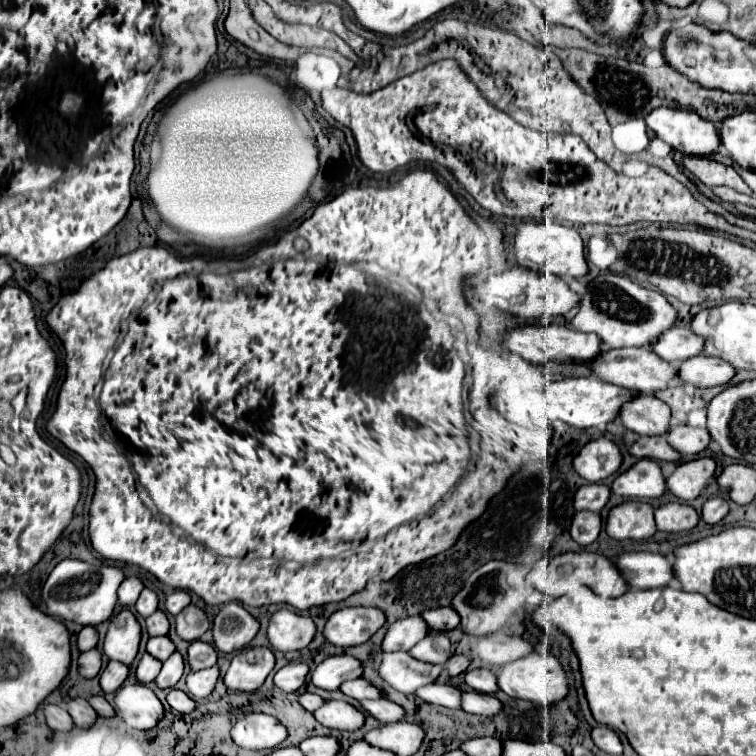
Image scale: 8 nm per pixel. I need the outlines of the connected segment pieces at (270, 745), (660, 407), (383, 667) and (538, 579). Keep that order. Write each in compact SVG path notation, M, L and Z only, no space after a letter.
M252 712L232 726L230 736L240 748L274 750L286 738L286 728L268 714Z
M638 392L636 398L632 398L630 402L626 402L620 408L616 420L624 428L628 428L640 436L666 434L666 430L670 426L670 410L654 394Z
M408 652L382 654L380 666L378 666L380 678L404 694L410 694L420 686L432 684L442 670L444 666L420 662L412 658Z
M566 552L566 554L556 554L552 558L542 558L532 566L528 574L528 582L550 598L562 596L568 584L584 584L594 594L610 596L610 598L616 598L624 594L624 590L628 590L628 584L624 582L624 578L620 578L620 572L616 570L614 562L594 552Z

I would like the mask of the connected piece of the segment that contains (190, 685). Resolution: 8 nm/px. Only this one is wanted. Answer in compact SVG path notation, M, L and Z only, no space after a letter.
M218 666L204 668L200 672L190 672L186 676L186 692L192 698L206 698L214 690L216 680L218 680Z

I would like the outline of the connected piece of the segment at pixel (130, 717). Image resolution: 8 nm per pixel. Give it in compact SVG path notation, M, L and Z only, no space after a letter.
M124 684L114 700L112 706L116 714L122 716L124 724L136 730L150 730L154 728L160 718L164 716L162 702L156 698L156 694L144 686L144 684Z

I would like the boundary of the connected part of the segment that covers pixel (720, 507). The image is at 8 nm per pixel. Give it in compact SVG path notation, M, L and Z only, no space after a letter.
M710 496L702 506L702 520L708 524L720 522L728 514L728 502L722 496Z

